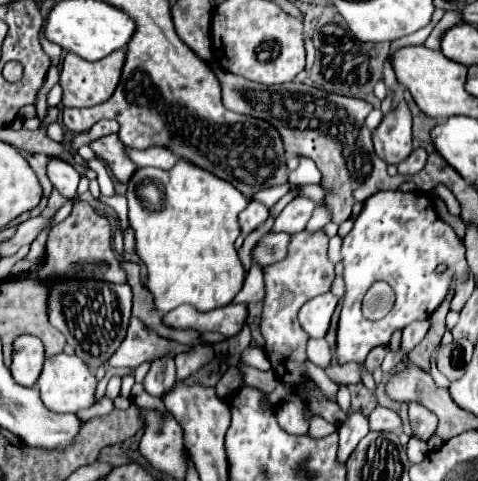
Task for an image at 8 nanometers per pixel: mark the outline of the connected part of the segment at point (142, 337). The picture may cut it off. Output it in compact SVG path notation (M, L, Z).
M131 318L129 330L125 340L121 342L119 350L107 360L105 366L111 368L137 368L141 362L145 360L155 360L159 356L165 356L169 352L183 352L187 348L183 348L181 344L161 338L155 332L151 332L149 328L145 328L137 318Z

